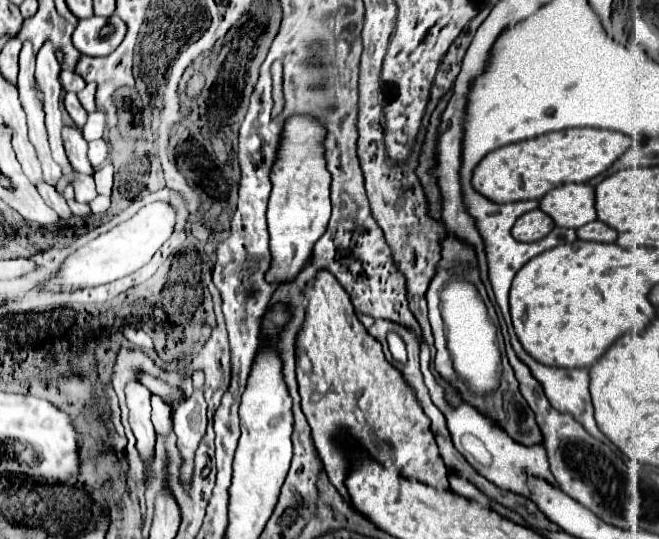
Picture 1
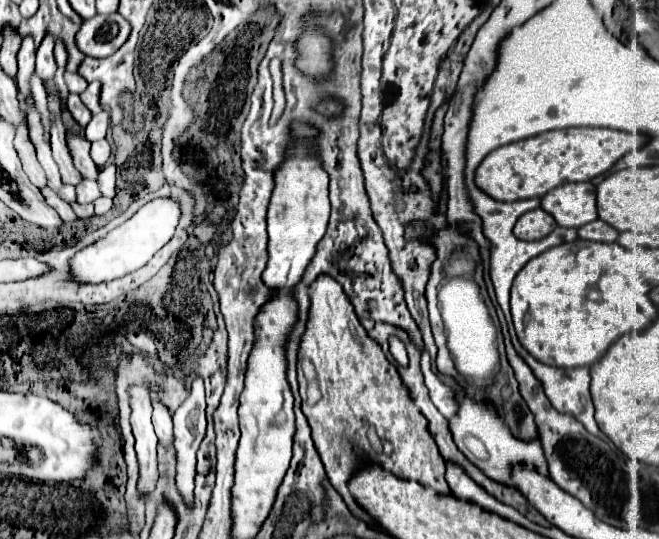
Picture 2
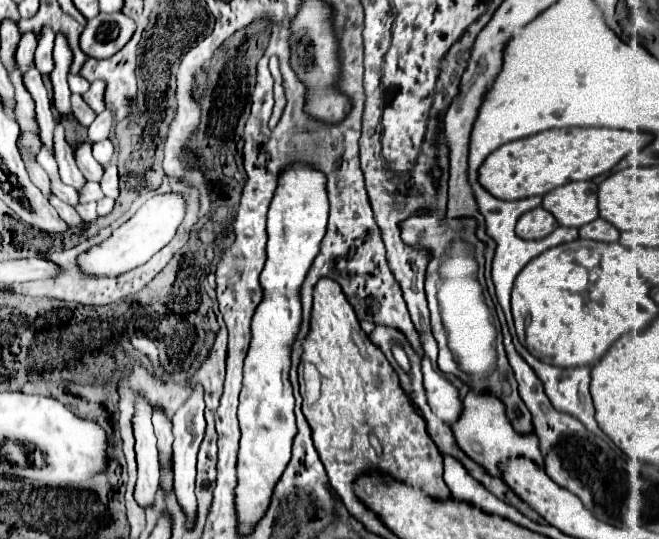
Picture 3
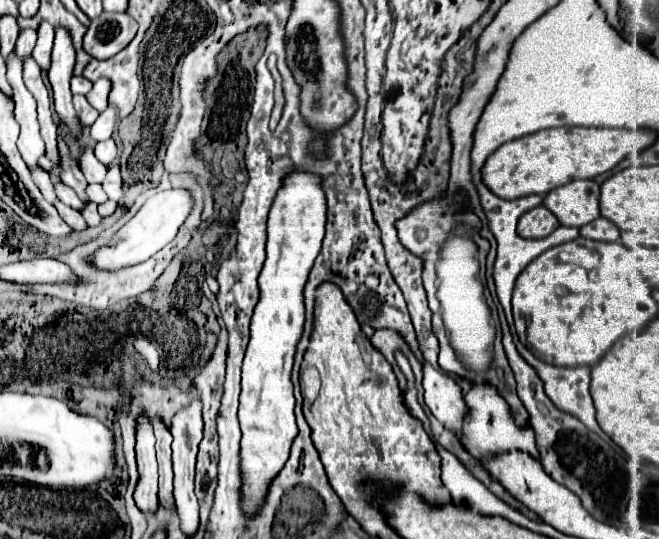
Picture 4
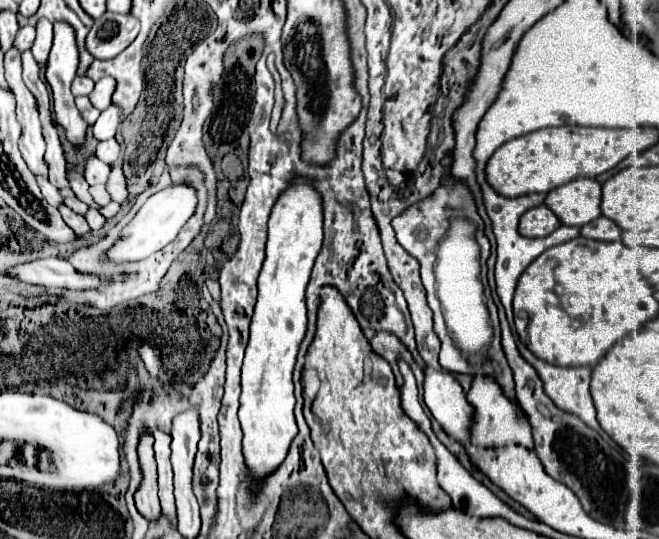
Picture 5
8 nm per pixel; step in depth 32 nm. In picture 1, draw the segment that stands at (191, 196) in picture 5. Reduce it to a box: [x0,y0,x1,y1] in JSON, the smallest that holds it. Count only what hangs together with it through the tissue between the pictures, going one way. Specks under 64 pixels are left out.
[50,202,176,290]

